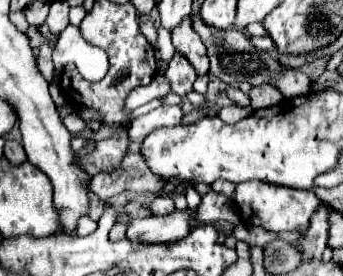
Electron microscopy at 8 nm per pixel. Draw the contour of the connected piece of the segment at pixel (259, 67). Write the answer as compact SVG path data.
M193 16L193 28L195 32L201 36L205 48L207 48L207 56L211 62L209 72L215 74L219 80L223 80L225 84L241 84L247 82L251 86L263 86L263 84L271 84L275 86L285 98L295 98L295 96L303 96L311 92L311 84L313 80L297 70L297 68L289 68L283 66L271 52L263 52L263 50L255 50L249 42L249 36L243 34L241 30L217 30L207 26L199 16Z

